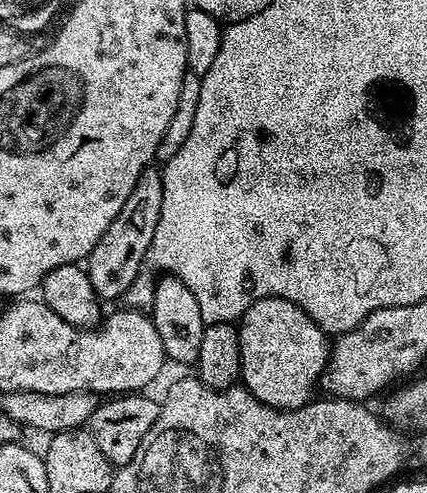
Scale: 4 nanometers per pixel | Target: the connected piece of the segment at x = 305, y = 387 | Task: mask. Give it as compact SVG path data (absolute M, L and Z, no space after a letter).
M284 298L257 300L243 313L243 317L238 319L237 329L241 348L241 382L249 393L261 400L261 404L269 404L278 410L296 410L316 397L315 386L317 390L323 371L327 369L329 338L305 311L297 308L297 304Z

